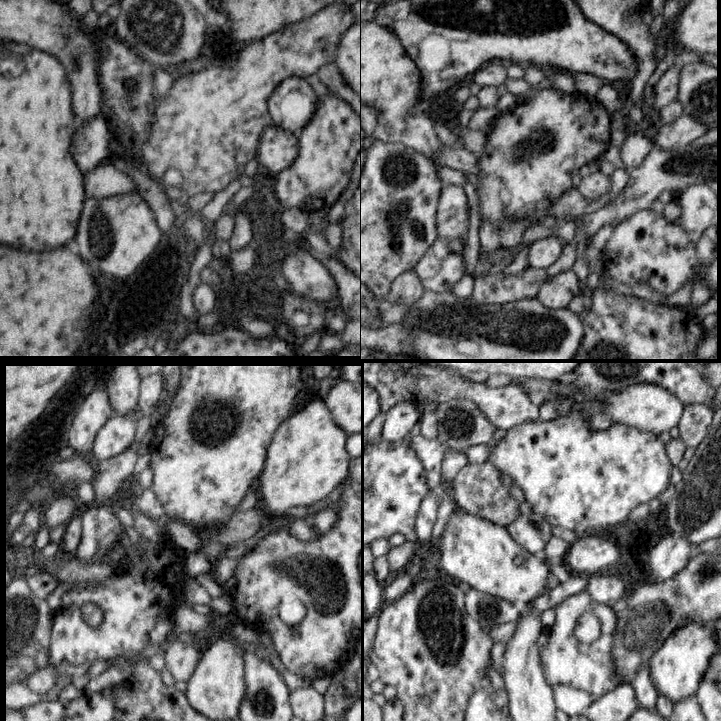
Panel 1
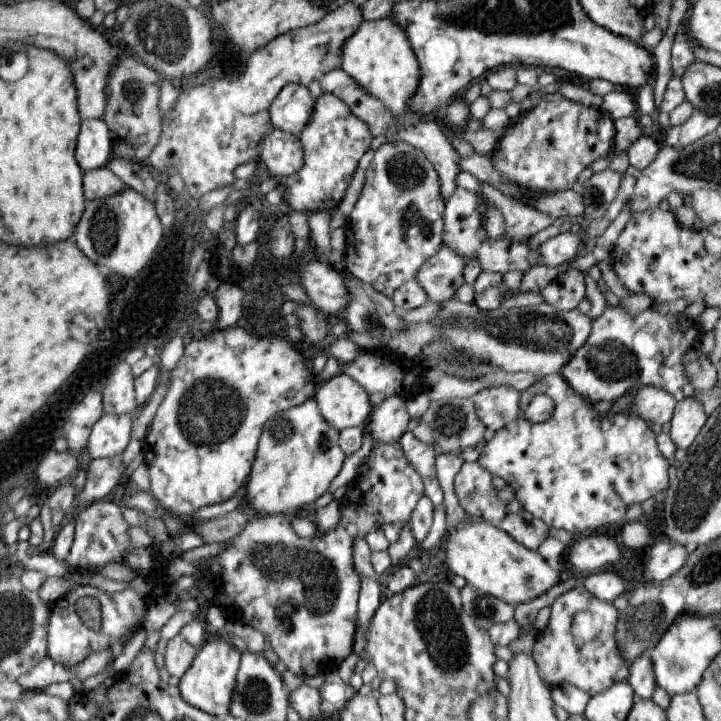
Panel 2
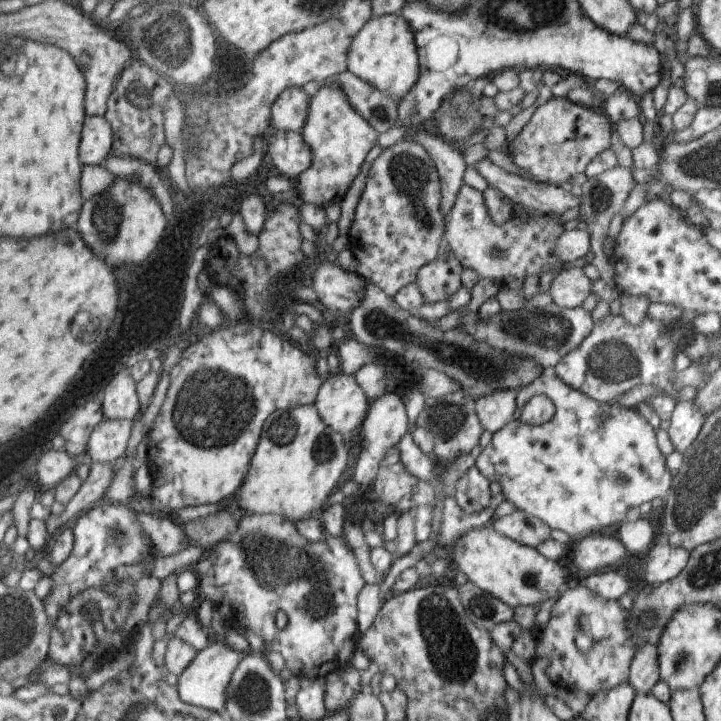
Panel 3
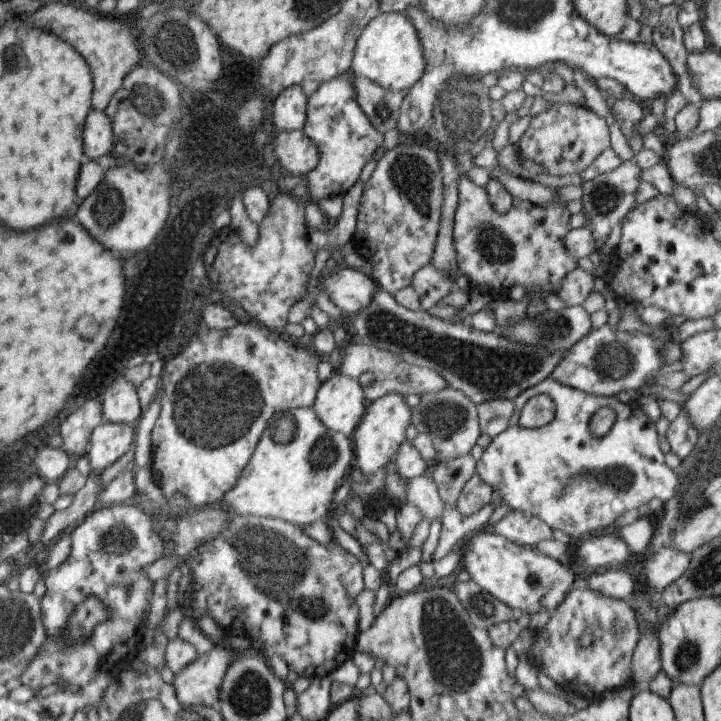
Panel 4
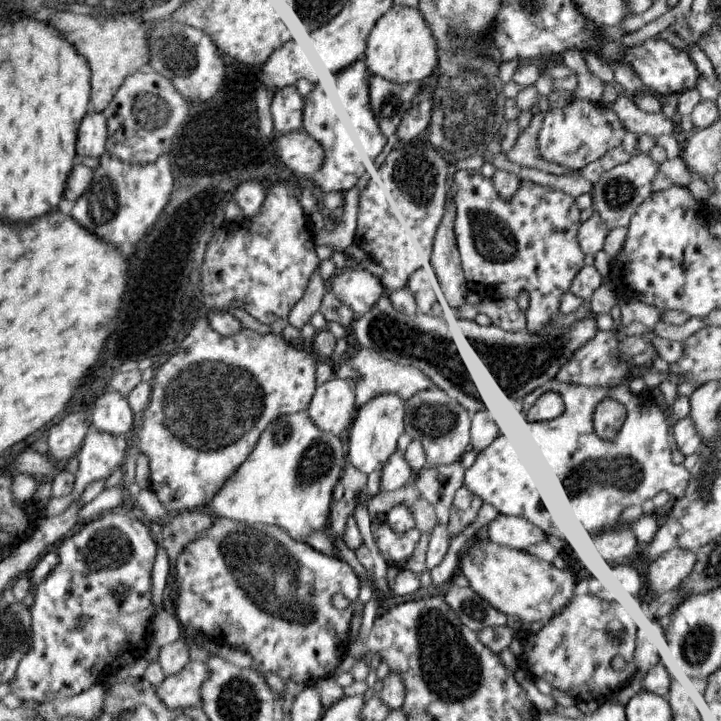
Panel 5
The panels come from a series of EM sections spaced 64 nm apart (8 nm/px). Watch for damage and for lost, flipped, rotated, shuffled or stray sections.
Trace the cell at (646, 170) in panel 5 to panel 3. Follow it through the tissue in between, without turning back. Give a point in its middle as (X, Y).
(602, 197)

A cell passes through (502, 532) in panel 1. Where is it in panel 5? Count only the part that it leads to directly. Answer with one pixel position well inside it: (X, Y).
(516, 584)

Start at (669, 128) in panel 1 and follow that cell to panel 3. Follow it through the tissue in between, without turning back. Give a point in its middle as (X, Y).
(708, 119)

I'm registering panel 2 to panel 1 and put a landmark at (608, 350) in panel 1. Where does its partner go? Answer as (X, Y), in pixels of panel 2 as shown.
(613, 352)

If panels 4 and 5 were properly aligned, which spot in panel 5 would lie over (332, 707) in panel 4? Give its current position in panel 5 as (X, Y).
(322, 713)

